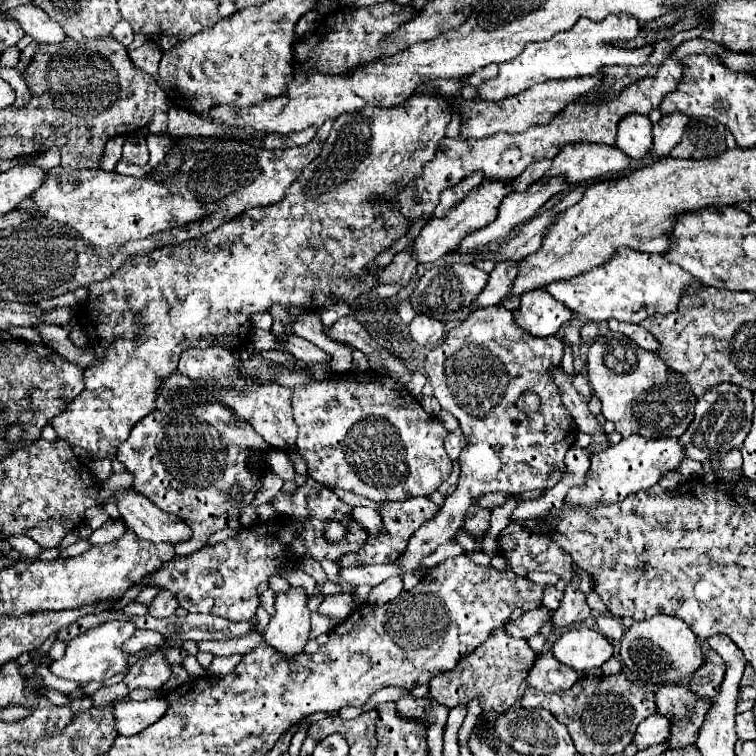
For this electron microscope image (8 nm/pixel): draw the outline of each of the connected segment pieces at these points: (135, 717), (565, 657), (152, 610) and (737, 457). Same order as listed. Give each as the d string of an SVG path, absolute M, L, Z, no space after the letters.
M152 698L152 700L142 700L142 702L118 702L114 706L114 718L116 718L116 728L122 736L132 736L136 732L142 732L164 712L168 710L168 702L164 698Z
M586 626L564 632L552 646L554 656L576 672L600 668L614 654L614 646L606 636Z
M160 592L154 602L148 606L148 614L154 618L168 618L176 612L178 602L172 598L170 592Z
M732 450L732 452L728 452L726 456L720 458L720 468L722 470L736 470L740 466L742 466L742 454L740 454L740 450Z

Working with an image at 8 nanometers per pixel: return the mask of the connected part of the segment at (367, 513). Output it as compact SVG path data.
M354 508L352 512L354 512L354 518L358 518L360 524L362 524L370 534L380 532L382 522L380 522L380 514L378 514L376 510L372 510L372 508Z

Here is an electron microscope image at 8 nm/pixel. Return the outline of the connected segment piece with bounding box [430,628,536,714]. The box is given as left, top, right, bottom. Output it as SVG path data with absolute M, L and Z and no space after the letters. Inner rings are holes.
M498 628L488 636L482 646L464 656L464 660L460 660L460 664L452 672L442 672L440 676L434 676L430 682L430 694L446 708L454 708L458 704L464 706L470 700L480 698L480 706L484 712L502 714L514 706L518 698L518 688L528 676L534 660L536 652L528 646L524 638L510 638L502 628Z

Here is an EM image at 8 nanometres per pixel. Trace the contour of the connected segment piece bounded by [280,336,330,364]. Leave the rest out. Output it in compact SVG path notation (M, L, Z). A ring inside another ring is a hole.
M290 336L286 342L280 342L280 346L290 352L292 356L296 356L298 360L306 362L306 364L320 364L320 362L330 362L330 354L326 354L324 350L320 350L318 346L310 344L308 340L300 338L300 336Z

